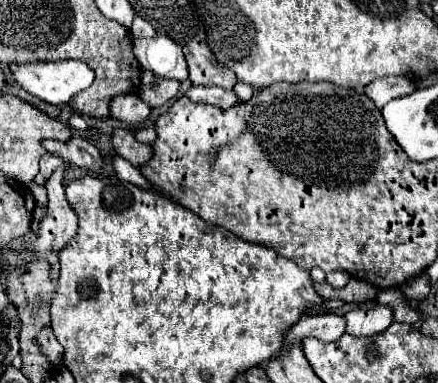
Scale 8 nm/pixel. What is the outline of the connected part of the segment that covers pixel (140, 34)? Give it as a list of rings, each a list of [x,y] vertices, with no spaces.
[[[139,16],[133,20],[133,24],[131,24],[129,32],[131,32],[131,36],[133,36],[135,40],[155,36],[155,28],[153,28],[153,26],[151,26],[147,20],[143,20],[143,18],[139,18]]]

